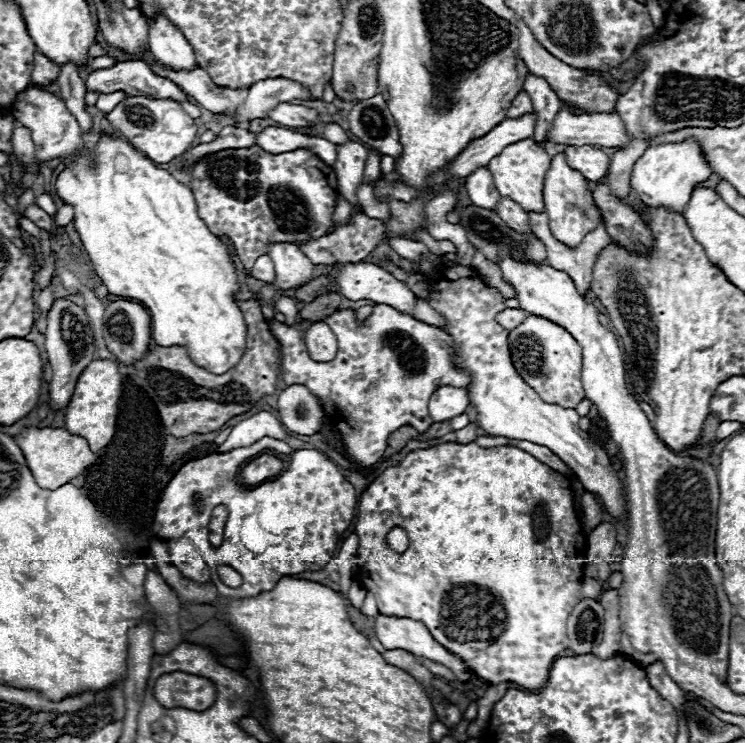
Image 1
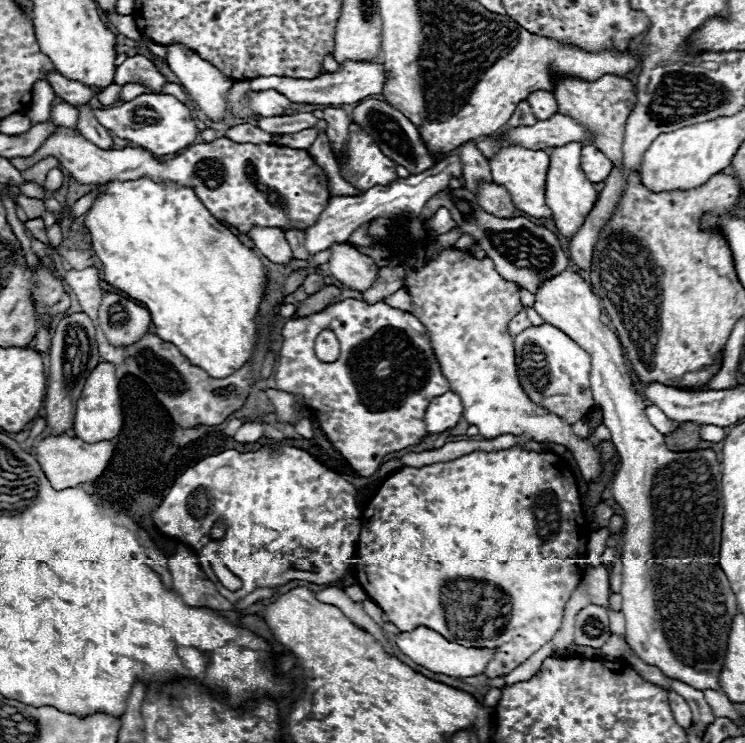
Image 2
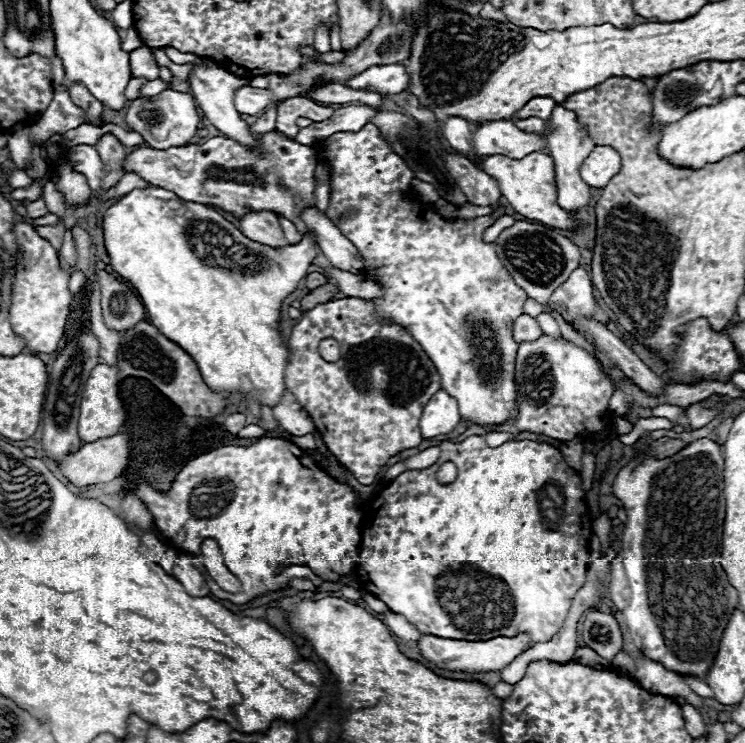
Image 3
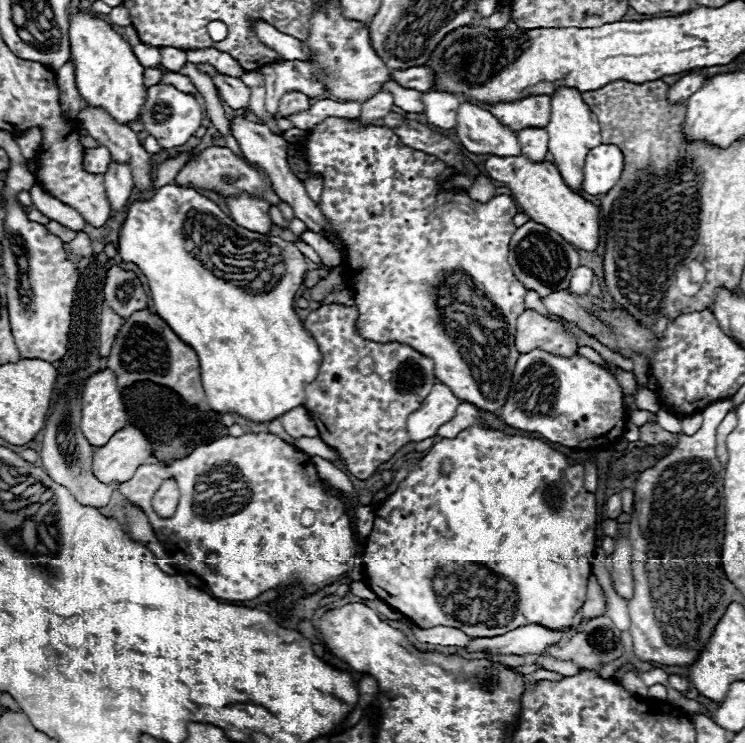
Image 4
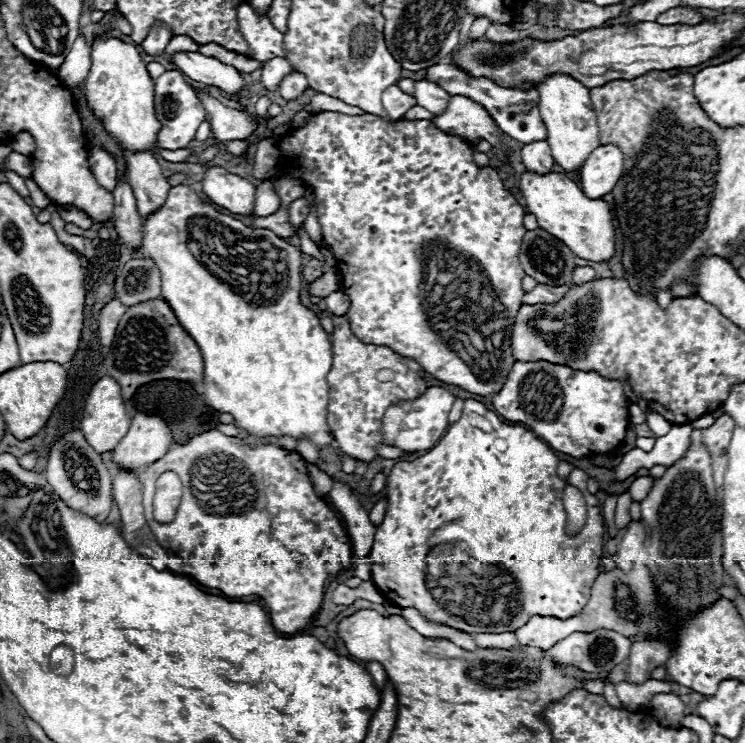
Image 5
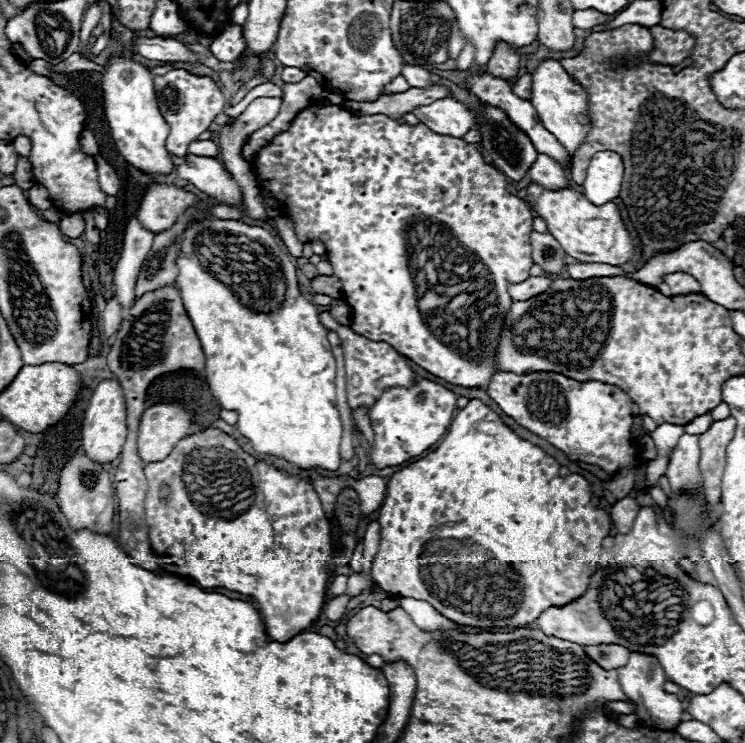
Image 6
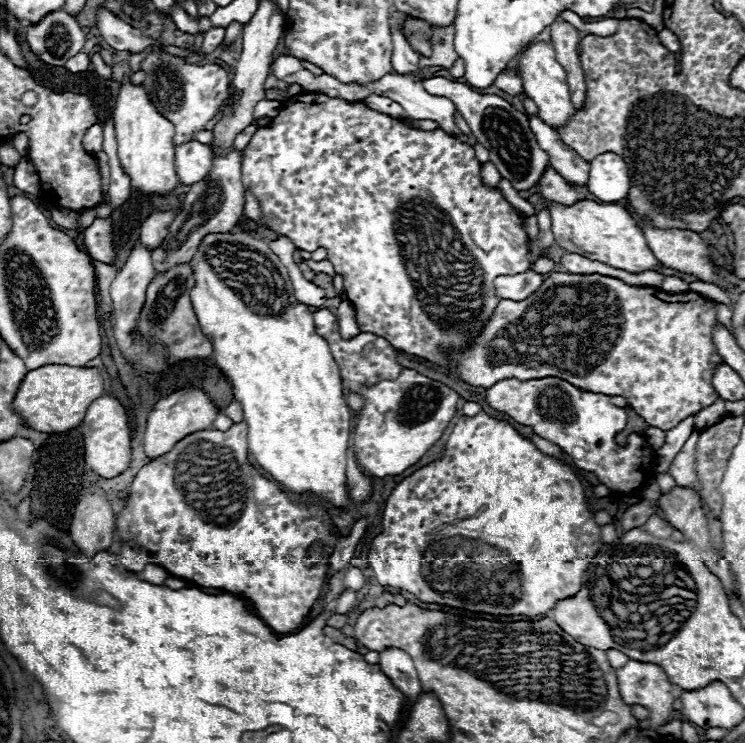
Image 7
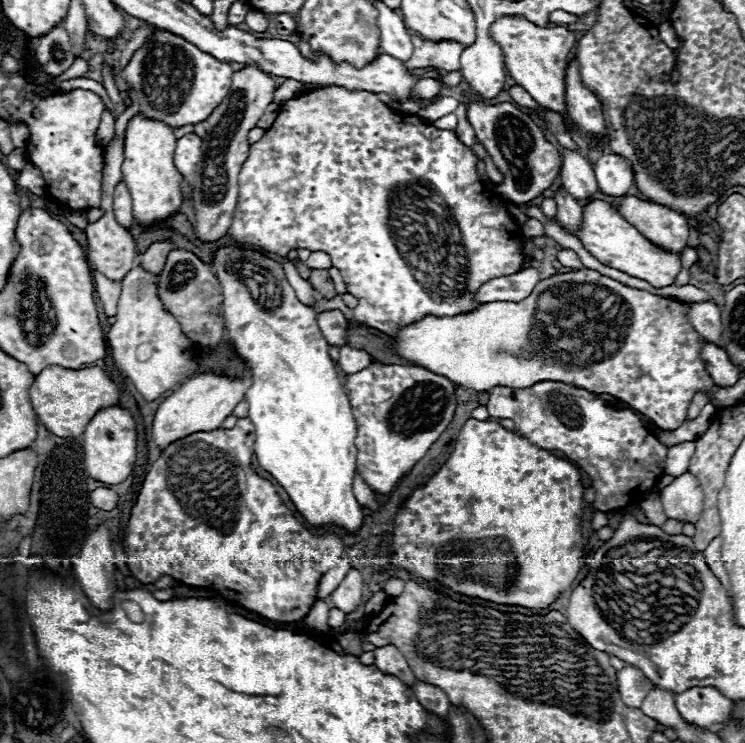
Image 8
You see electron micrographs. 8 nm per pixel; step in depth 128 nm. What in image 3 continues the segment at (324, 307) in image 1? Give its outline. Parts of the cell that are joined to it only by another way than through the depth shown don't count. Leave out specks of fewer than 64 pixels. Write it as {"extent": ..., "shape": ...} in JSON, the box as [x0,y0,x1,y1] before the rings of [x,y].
{"extent":[300,284,340,312],"shape":[[[324,284],[324,286],[312,290],[310,294],[306,294],[306,296],[300,300],[300,310],[302,310],[302,312],[308,312],[308,310],[312,310],[312,308],[318,306],[318,304],[330,302],[330,300],[334,300],[334,296],[336,296],[338,292],[340,292],[338,286],[334,286],[334,284]]]}

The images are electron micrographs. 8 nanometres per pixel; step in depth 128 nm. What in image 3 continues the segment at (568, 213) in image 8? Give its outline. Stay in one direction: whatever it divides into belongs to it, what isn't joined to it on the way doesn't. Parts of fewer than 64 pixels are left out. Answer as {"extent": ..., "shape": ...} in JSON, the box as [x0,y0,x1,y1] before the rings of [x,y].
{"extent":[514,118,546,132],"shape":[[[524,118],[524,120],[514,120],[514,124],[524,132],[542,132],[546,122],[540,118]]]}

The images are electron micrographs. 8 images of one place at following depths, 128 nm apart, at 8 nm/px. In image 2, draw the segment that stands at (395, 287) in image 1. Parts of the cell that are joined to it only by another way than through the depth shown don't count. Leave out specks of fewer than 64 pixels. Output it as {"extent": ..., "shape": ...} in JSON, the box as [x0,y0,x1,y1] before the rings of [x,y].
{"extent":[328,242,380,292],"shape":[[[342,242],[332,244],[332,258],[328,264],[332,276],[354,292],[366,292],[378,280],[380,268],[374,264],[374,260]]]}

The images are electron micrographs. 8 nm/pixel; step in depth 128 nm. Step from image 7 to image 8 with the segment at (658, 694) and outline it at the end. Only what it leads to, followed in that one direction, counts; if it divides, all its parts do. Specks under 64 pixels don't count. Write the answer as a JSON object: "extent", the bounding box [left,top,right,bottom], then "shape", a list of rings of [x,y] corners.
{"extent":[616,666,654,708],"shape":[[[634,666],[622,668],[620,672],[616,672],[616,678],[618,678],[618,690],[622,696],[622,702],[632,708],[640,708],[642,700],[654,688],[654,684],[644,676],[644,672],[640,672]]]}

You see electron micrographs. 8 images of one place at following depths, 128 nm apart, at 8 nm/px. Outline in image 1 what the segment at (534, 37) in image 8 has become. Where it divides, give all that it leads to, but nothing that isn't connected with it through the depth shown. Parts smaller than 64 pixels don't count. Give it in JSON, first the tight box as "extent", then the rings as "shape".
{"extent":[544,154,600,248],"shape":[[[564,154],[552,158],[550,170],[546,172],[544,182],[544,210],[550,220],[550,230],[556,240],[568,244],[568,248],[578,248],[580,242],[599,222],[600,212],[592,198],[590,183],[576,170],[566,164]]]}

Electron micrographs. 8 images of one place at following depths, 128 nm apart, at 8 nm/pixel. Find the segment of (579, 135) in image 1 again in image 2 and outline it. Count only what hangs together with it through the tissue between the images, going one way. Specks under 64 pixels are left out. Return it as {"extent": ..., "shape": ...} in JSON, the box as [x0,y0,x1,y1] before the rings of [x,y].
{"extent":[504,112,590,150],"shape":[[[556,112],[552,118],[544,122],[536,122],[534,126],[518,126],[504,132],[506,144],[522,144],[530,150],[544,150],[550,146],[564,146],[570,142],[588,142],[590,132],[580,126],[570,116]]]}

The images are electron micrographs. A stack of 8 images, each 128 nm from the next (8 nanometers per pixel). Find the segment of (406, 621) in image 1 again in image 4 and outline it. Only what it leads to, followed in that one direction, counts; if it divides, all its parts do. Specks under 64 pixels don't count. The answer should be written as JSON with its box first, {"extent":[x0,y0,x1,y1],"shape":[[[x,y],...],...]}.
{"extent":[464,624,566,656],"shape":[[[528,624],[528,626],[520,626],[512,632],[506,632],[502,636],[470,640],[464,646],[464,650],[470,654],[488,650],[490,654],[500,654],[500,656],[504,656],[504,654],[520,654],[520,656],[538,654],[538,652],[544,652],[546,646],[556,642],[564,632],[566,632],[566,628],[560,632],[552,632],[538,624]]]}

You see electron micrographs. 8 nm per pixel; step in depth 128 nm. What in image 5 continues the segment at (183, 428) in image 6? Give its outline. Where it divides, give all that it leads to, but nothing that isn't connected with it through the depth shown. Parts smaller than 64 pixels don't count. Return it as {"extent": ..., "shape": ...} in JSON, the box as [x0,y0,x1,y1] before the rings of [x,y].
{"extent":[110,414,172,472],"shape":[[[136,414],[128,428],[128,434],[110,452],[112,462],[130,472],[138,472],[144,466],[156,462],[172,446],[172,436],[166,422],[160,416]]]}

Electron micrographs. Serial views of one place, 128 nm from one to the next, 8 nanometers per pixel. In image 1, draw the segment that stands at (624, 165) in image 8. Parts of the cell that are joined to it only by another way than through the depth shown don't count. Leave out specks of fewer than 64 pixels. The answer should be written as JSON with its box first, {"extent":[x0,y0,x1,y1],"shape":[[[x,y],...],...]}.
{"extent":[564,146,610,180],"shape":[[[566,146],[564,156],[572,170],[578,170],[586,180],[600,180],[608,172],[610,158],[596,146]]]}

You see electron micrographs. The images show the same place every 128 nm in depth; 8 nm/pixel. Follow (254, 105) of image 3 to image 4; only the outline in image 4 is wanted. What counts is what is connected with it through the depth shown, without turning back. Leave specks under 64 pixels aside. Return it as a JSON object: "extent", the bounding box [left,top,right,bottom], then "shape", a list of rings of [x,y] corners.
{"extent":[198,64,250,110],"shape":[[[198,64],[200,70],[204,70],[214,86],[218,88],[220,96],[224,98],[224,102],[234,108],[234,110],[246,110],[250,106],[250,88],[240,80],[240,78],[230,78],[230,76],[222,76],[222,74],[216,74],[212,66],[208,64]]]}

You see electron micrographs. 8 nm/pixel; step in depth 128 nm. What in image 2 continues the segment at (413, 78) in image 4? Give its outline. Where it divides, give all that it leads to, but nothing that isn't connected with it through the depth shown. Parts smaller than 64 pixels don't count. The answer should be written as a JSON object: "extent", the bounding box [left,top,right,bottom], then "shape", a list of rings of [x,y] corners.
{"extent":[250,62,384,104],"shape":[[[346,62],[344,68],[338,68],[334,74],[324,74],[320,80],[296,80],[296,78],[254,78],[250,80],[252,90],[276,90],[288,96],[296,104],[356,104],[366,96],[380,96],[384,84],[384,68],[378,62]]]}

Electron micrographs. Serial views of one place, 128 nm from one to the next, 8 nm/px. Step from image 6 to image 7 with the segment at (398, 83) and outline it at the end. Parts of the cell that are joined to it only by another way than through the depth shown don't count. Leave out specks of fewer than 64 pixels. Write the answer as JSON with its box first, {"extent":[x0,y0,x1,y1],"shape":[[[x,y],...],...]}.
{"extent":[364,94,398,114],"shape":[[[372,94],[364,99],[364,102],[372,109],[385,114],[394,114],[398,110],[398,104],[388,97]]]}

